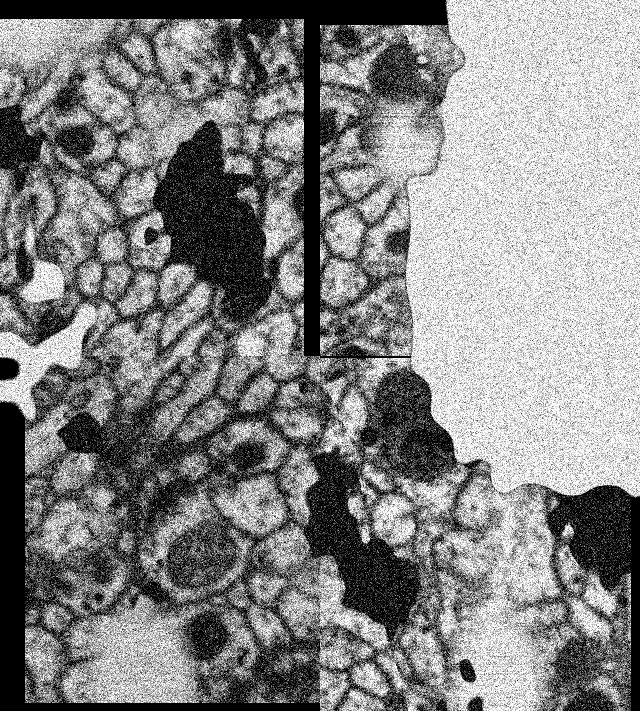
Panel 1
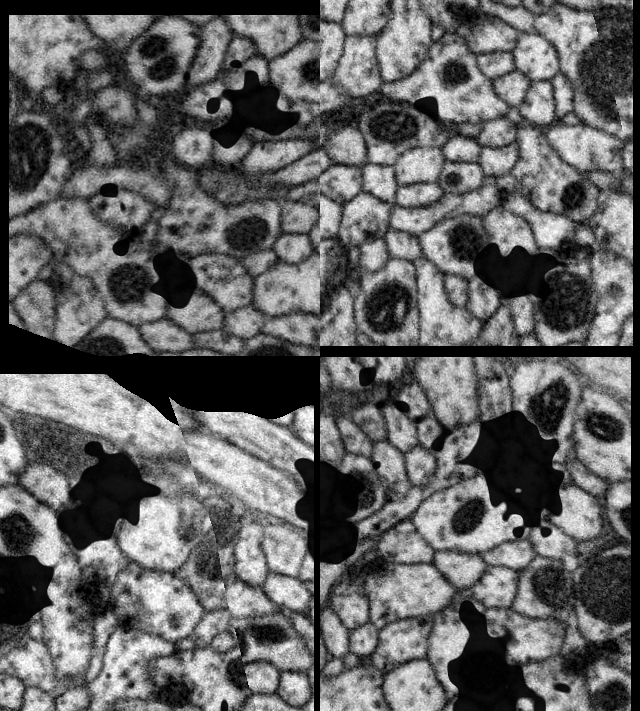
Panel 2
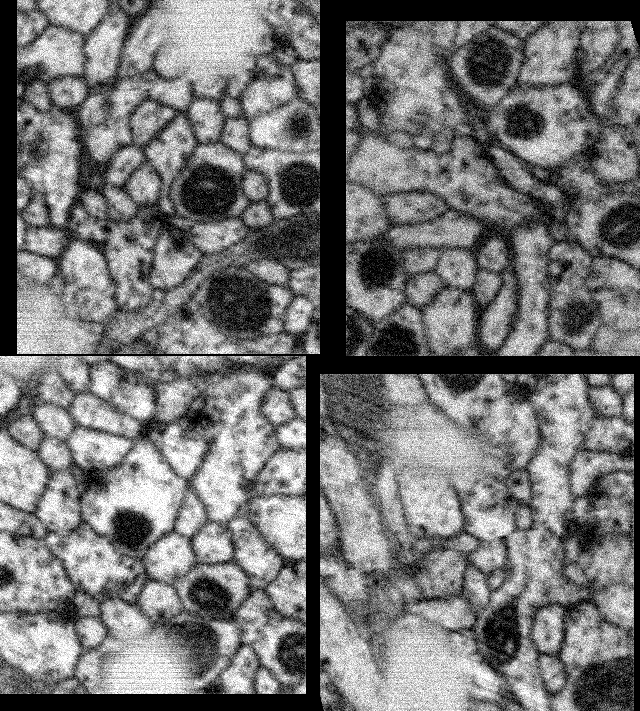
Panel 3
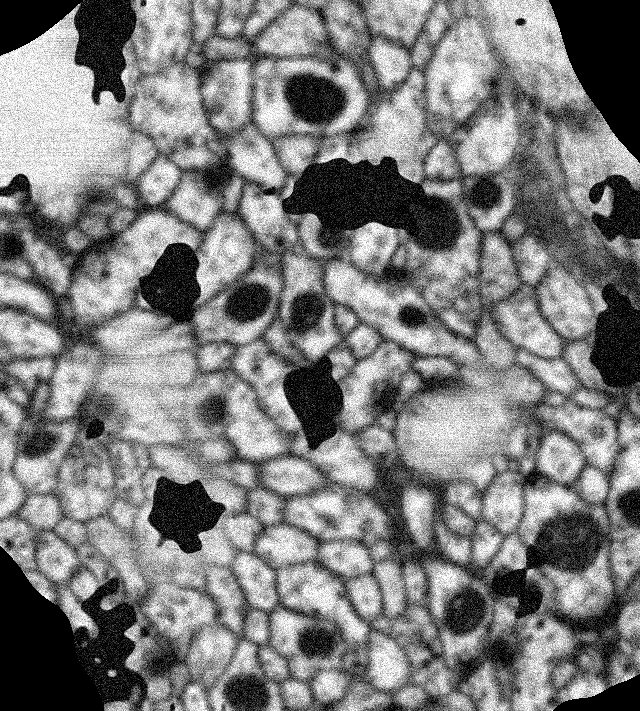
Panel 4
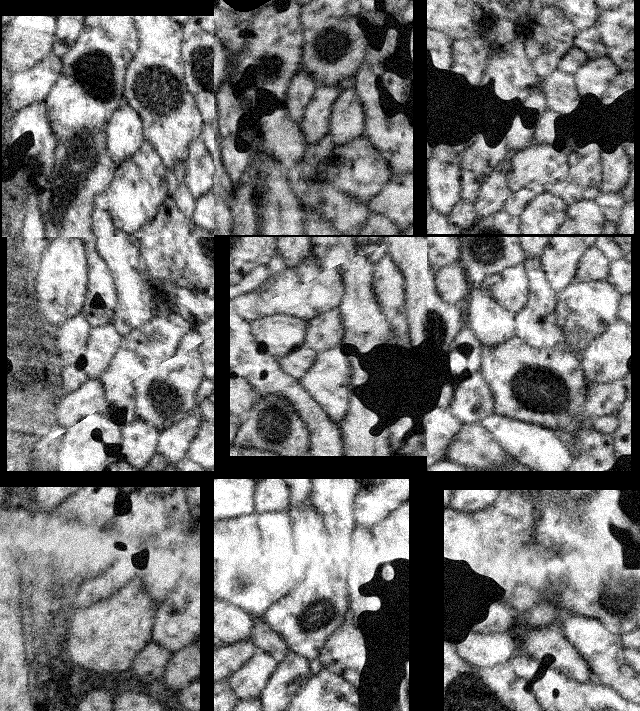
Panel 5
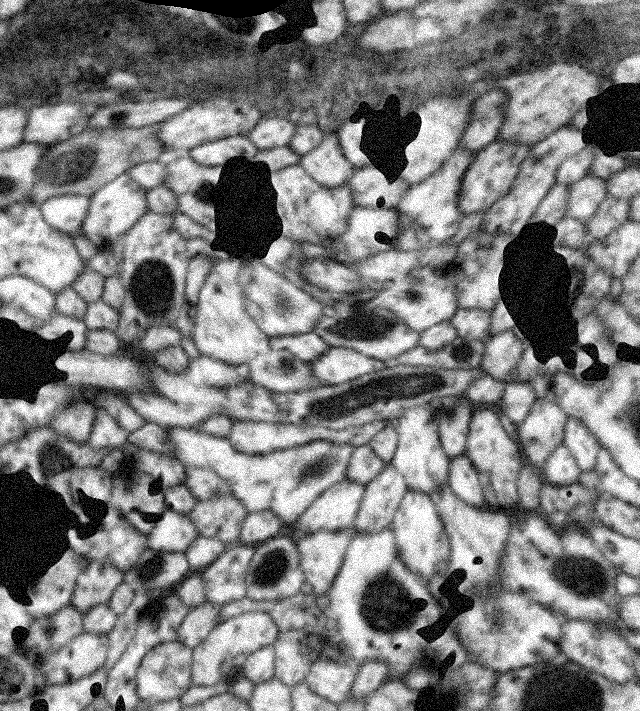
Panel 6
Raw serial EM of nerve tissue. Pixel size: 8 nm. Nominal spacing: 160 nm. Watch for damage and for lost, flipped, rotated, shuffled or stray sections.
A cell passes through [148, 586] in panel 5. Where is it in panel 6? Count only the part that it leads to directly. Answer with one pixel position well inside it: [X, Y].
[488, 178]

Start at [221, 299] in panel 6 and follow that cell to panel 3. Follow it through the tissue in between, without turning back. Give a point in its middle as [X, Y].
[58, 51]

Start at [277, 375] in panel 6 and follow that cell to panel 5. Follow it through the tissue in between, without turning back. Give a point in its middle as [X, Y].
[324, 332]

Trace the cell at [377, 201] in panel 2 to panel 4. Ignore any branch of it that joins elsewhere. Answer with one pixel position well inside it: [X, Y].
[219, 549]

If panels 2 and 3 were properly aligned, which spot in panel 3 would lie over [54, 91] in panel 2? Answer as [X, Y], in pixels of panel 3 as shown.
[464, 127]

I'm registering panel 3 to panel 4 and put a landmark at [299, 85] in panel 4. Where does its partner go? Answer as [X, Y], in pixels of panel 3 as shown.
[139, 498]

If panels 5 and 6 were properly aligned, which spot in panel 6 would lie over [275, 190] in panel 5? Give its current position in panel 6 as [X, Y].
[145, 384]

